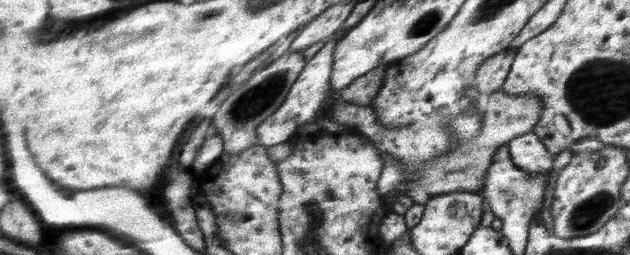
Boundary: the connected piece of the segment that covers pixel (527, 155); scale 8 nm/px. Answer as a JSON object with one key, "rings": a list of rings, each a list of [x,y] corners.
{"rings":[[[534,132],[524,133],[509,143],[515,165],[525,172],[535,173],[553,167],[553,155],[546,144]]]}

